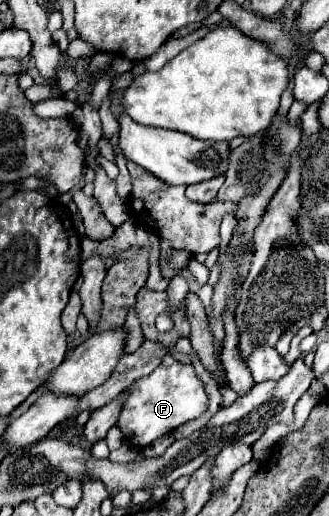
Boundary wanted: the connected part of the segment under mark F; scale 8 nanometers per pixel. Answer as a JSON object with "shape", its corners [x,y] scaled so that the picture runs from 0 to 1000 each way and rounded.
{"shape":[[[508,684],[495,692],[495,703],[459,727],[398,746],[356,828],[368,831],[392,862],[435,870],[459,855],[532,835],[544,824],[611,808],[629,797],[629,789],[635,789],[635,773],[623,750],[611,734],[593,727],[587,707],[556,707]]]}

